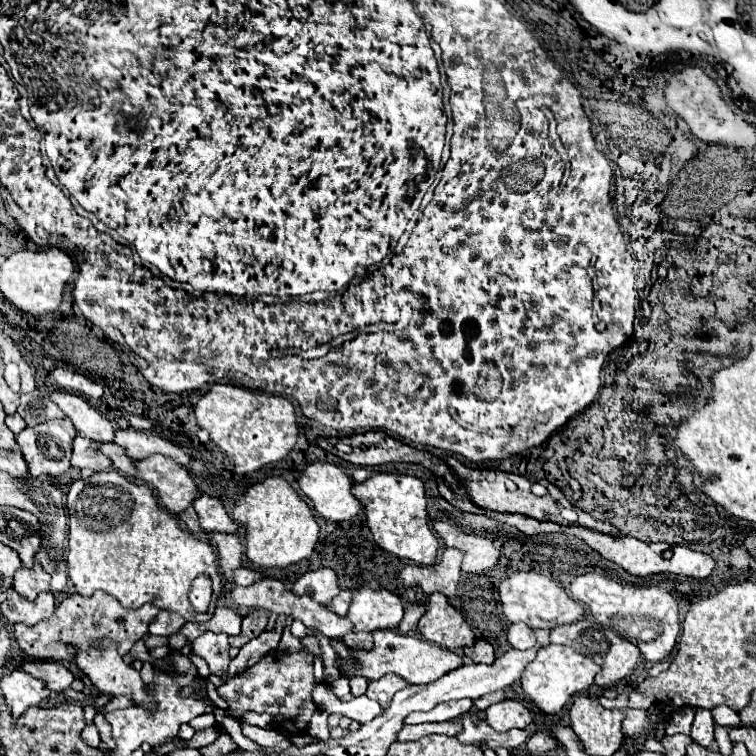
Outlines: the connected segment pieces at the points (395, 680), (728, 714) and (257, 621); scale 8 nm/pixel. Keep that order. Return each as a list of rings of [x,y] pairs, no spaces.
[[[389,675],[389,677],[383,677],[381,681],[371,681],[365,695],[369,699],[377,701],[385,709],[389,705],[389,701],[393,699],[393,695],[403,687],[407,687],[407,681],[401,681],[401,677]]]
[[[715,707],[713,711],[713,719],[715,719],[715,723],[719,723],[719,725],[723,725],[723,727],[735,727],[735,725],[741,725],[741,721],[739,721],[739,715],[733,711],[733,709],[729,709],[729,707]]]
[[[251,611],[249,615],[243,617],[241,635],[229,637],[229,643],[231,643],[233,647],[243,647],[249,639],[257,637],[259,633],[263,633],[263,631],[265,631],[265,625],[267,625],[267,613],[265,613],[265,611]]]

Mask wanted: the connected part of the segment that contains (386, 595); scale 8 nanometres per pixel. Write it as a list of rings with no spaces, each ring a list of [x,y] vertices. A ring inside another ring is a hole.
[[[359,587],[353,593],[347,619],[351,619],[355,633],[395,629],[403,619],[403,603],[387,589]]]

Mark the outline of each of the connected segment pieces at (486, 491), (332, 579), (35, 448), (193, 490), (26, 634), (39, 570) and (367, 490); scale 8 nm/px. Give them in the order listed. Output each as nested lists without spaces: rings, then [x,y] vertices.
[[[445,457],[443,461],[451,467],[455,477],[459,479],[459,483],[467,489],[467,495],[469,495],[471,503],[475,503],[481,509],[499,511],[499,513],[521,513],[521,515],[527,515],[527,517],[533,517],[533,519],[555,521],[555,523],[563,523],[563,525],[585,525],[589,529],[601,529],[601,533],[613,533],[615,537],[619,537],[619,531],[613,525],[609,525],[607,521],[597,521],[589,513],[585,513],[585,511],[577,509],[575,505],[571,505],[565,499],[565,495],[561,493],[561,489],[557,489],[549,481],[541,481],[541,485],[547,489],[547,495],[537,497],[537,495],[531,493],[531,481],[527,481],[525,477],[505,473],[505,471],[469,469],[463,463],[459,463],[455,457]]]
[[[327,567],[309,571],[297,579],[297,583],[293,585],[293,593],[295,595],[307,593],[317,603],[329,603],[339,593],[337,575],[333,569]]]
[[[53,419],[35,427],[27,427],[17,435],[23,459],[31,477],[61,475],[71,463],[71,443],[77,431],[69,419]]]
[[[151,455],[139,461],[133,461],[137,469],[137,479],[155,487],[161,505],[171,513],[181,513],[197,497],[197,485],[191,475],[169,457]]]
[[[95,593],[91,597],[73,595],[65,597],[49,619],[39,621],[33,627],[15,623],[13,633],[17,645],[33,659],[51,659],[59,663],[73,659],[75,647],[69,643],[69,635],[111,635],[111,639],[119,645],[119,653],[127,655],[133,643],[147,633],[147,627],[157,613],[159,609],[155,605],[143,605],[141,609],[125,609],[119,605],[119,601],[113,601],[113,597],[109,597],[107,593]]]
[[[35,561],[31,569],[21,567],[17,569],[17,573],[13,575],[13,589],[23,595],[23,597],[37,597],[37,593],[41,591],[51,591],[49,589],[49,575],[43,571],[43,567]]]
[[[379,473],[363,483],[355,483],[351,493],[361,501],[365,507],[367,527],[373,533],[375,543],[401,559],[411,559],[419,565],[433,565],[437,555],[437,537],[433,535],[427,523],[427,497],[423,481],[411,475],[393,475],[393,473]]]

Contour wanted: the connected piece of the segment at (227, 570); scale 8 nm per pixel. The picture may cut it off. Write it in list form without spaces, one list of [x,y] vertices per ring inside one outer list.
[[[207,533],[209,535],[209,543],[217,549],[217,557],[219,557],[219,569],[221,575],[231,581],[231,575],[237,567],[241,567],[241,555],[243,555],[243,545],[241,539],[237,535],[229,535],[229,533]]]

